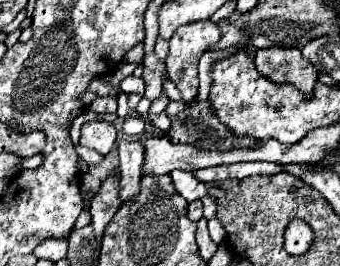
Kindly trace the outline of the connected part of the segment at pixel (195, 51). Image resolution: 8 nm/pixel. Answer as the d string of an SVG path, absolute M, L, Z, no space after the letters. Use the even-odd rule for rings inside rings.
M212 21L188 23L176 29L170 39L170 53L166 57L168 77L182 93L182 101L190 103L198 93L198 61L208 47L218 43L220 31Z

